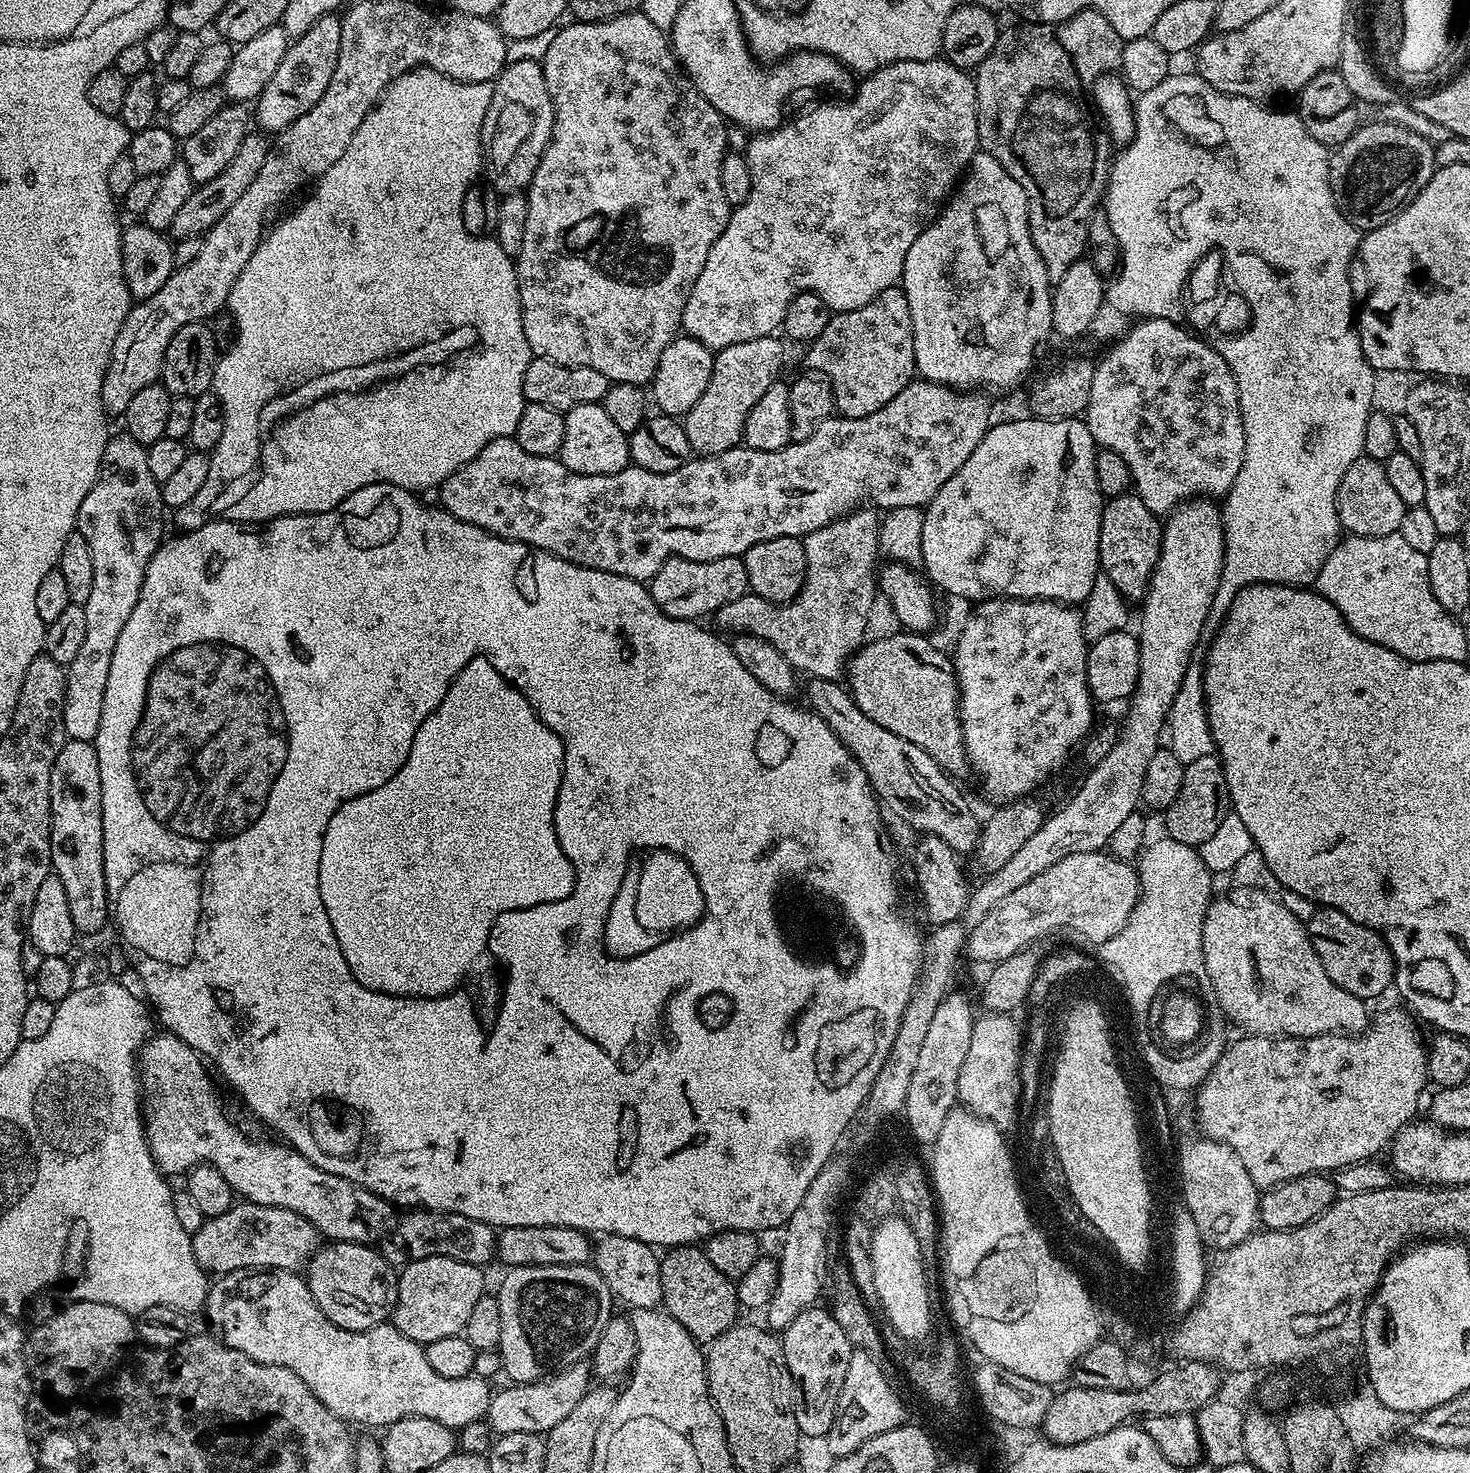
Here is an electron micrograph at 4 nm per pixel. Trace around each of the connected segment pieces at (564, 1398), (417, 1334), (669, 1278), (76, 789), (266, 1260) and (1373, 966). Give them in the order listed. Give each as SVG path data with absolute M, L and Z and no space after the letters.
M577 1362L561 1367L544 1377L529 1384L509 1383L508 1388L493 1391L492 1401L488 1403L488 1424L497 1436L506 1434L522 1434L523 1432L539 1432L547 1434L562 1418L567 1418L574 1406L582 1402L594 1377L587 1363Z
M422 1258L399 1269L390 1322L406 1338L426 1345L438 1338L463 1333L478 1298L486 1294L485 1269L479 1264L458 1262L454 1258Z
M699 1245L667 1249L660 1259L659 1278L663 1309L699 1343L711 1343L735 1323L740 1310L735 1281L717 1270Z
M65 739L54 770L50 770L52 870L70 898L70 919L81 937L92 936L110 924L108 883L104 869L102 834L102 778L98 770L96 745L91 740Z
M247 1202L233 1203L226 1214L207 1217L202 1230L191 1233L191 1238L194 1258L198 1258L198 1266L208 1274L249 1270L296 1272L307 1265L322 1244L320 1233L302 1214Z
M1323 906L1315 909L1306 927L1314 946L1314 954L1318 954L1318 962L1322 962L1326 974L1330 974L1330 978L1334 978L1342 990L1354 994L1359 1000L1372 1002L1375 996L1380 996L1387 988L1393 987L1396 962L1379 932L1346 918L1342 910Z

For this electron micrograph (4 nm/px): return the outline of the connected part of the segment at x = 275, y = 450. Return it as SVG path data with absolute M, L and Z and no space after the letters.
M413 68L411 72L402 74L392 82L392 85L384 91L383 96L377 102L376 107L366 114L362 126L354 130L354 138L350 138L350 146L346 146L346 151L342 153L342 158L326 170L326 174L315 181L312 193L308 200L298 205L285 220L280 220L276 225L267 229L266 235L261 239L256 252L250 258L246 270L234 282L232 292L228 295L227 311L232 311L236 315L236 337L232 340L232 345L228 349L223 349L222 355L216 361L216 379L214 381L214 391L222 402L222 410L226 414L226 430L222 430L222 439L218 441L218 446L212 449L208 461L210 471L203 484L202 490L186 502L184 508L175 509L177 529L180 532L193 532L202 526L206 526L211 520L235 520L245 526L255 525L257 522L267 522L279 516L298 516L305 512L325 512L334 510L350 494L362 490L371 484L393 484L399 488L406 488L409 492L417 494L423 493L423 488L432 487L432 490L439 489L440 484L454 470L458 470L466 462L470 462L484 447L492 440L497 440L503 436L515 437L518 418L522 418L522 410L526 403L524 391L522 390L522 378L526 378L526 366L530 366L533 354L530 350L530 342L526 342L526 330L522 326L522 306L520 304L520 291L518 290L518 278L516 277L516 265L513 257L498 246L498 242L492 236L472 236L466 230L462 222L462 202L466 190L471 184L477 183L479 174L482 172L484 163L484 147L480 141L482 134L482 122L486 118L486 110L490 106L492 97L492 84L489 82L478 82L477 84L463 84L461 80L455 80L449 76L443 76L440 72L435 72L432 68Z

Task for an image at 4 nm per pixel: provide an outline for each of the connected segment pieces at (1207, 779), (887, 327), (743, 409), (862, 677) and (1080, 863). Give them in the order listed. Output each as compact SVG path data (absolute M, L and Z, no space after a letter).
M1219 755L1197 758L1195 762L1184 765L1182 790L1178 790L1178 798L1174 798L1171 806L1163 809L1162 813L1166 818L1168 839L1174 842L1198 846L1218 831L1218 826L1222 826L1230 814L1226 774Z
M903 287L887 288L866 306L858 310L846 310L829 315L826 330L807 345L804 364L809 373L819 374L832 387L835 411L846 418L866 418L874 410L882 410L890 398L902 394L906 385L913 383L917 375L914 358L914 326L910 322L910 302L906 302Z
M770 335L754 338L754 342L734 342L734 346L726 346L715 353L714 370L710 370L706 391L682 418L693 453L700 456L722 454L743 441L750 410L754 410L758 398L762 398L781 375L784 348L776 339L775 335Z
M896 630L893 636L869 639L860 645L848 661L846 687L851 692L859 710L879 726L884 726L893 734L914 742L930 754L942 770L953 778L960 778L969 771L968 755L964 749L964 735L960 725L960 685L956 683L956 670L947 651L935 648L929 637L907 630Z
M1102 850L1067 855L994 906L978 926L969 931L965 957L986 962L988 966L1000 963L1056 928L1072 928L1094 946L1109 941L1122 930L1137 904L1140 875L1130 865L1129 861Z

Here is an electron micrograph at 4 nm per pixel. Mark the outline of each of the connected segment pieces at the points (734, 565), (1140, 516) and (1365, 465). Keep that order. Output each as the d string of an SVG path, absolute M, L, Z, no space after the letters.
M681 556L670 559L654 574L650 581L653 602L667 616L675 620L699 621L700 616L715 614L726 602L734 602L734 598L749 595L748 575L743 559L739 556L727 556L721 560L694 562Z
M1135 494L1113 496L1104 505L1098 538L1100 572L1110 578L1128 602L1143 601L1148 593L1148 583L1160 557L1161 531L1157 513L1148 509Z
M1363 455L1350 462L1350 470L1342 474L1342 482L1338 482L1336 509L1340 527L1345 533L1353 536L1389 536L1402 526L1406 505L1386 479L1383 463Z

